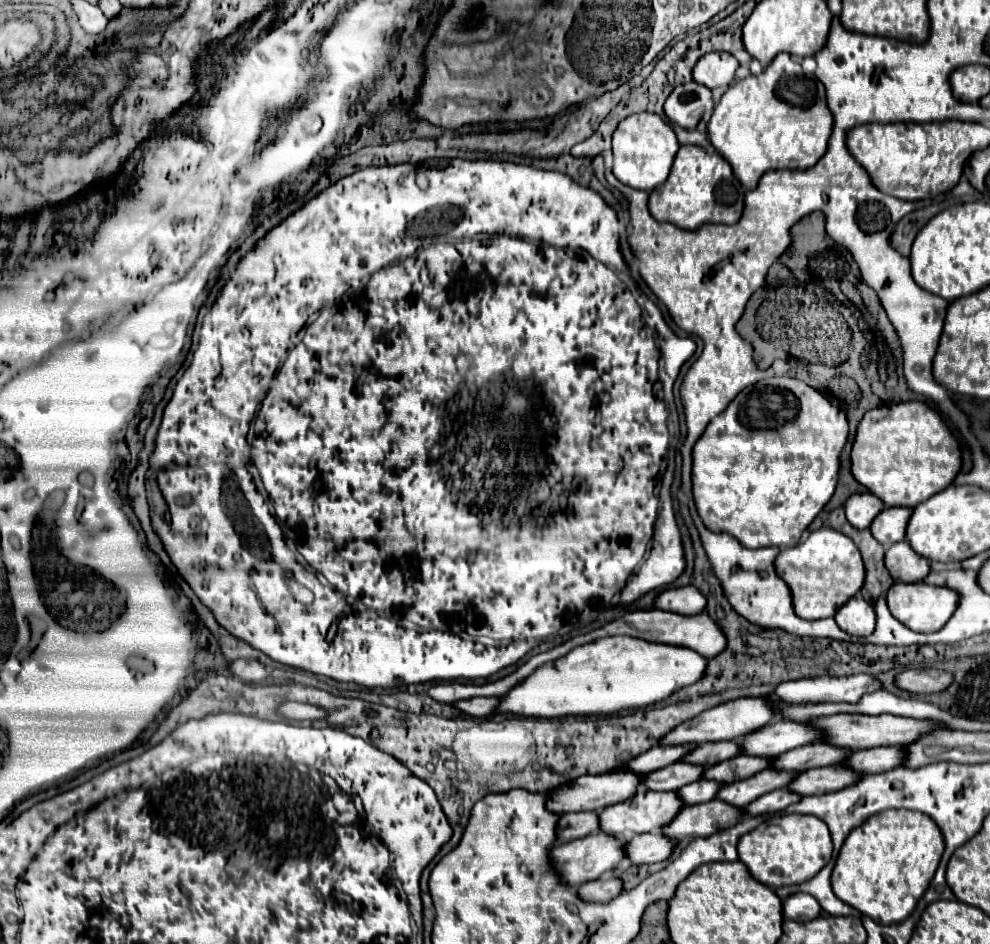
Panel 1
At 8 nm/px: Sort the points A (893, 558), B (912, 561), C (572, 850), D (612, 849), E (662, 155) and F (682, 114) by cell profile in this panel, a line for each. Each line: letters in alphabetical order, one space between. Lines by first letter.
A B
C D
E
F

